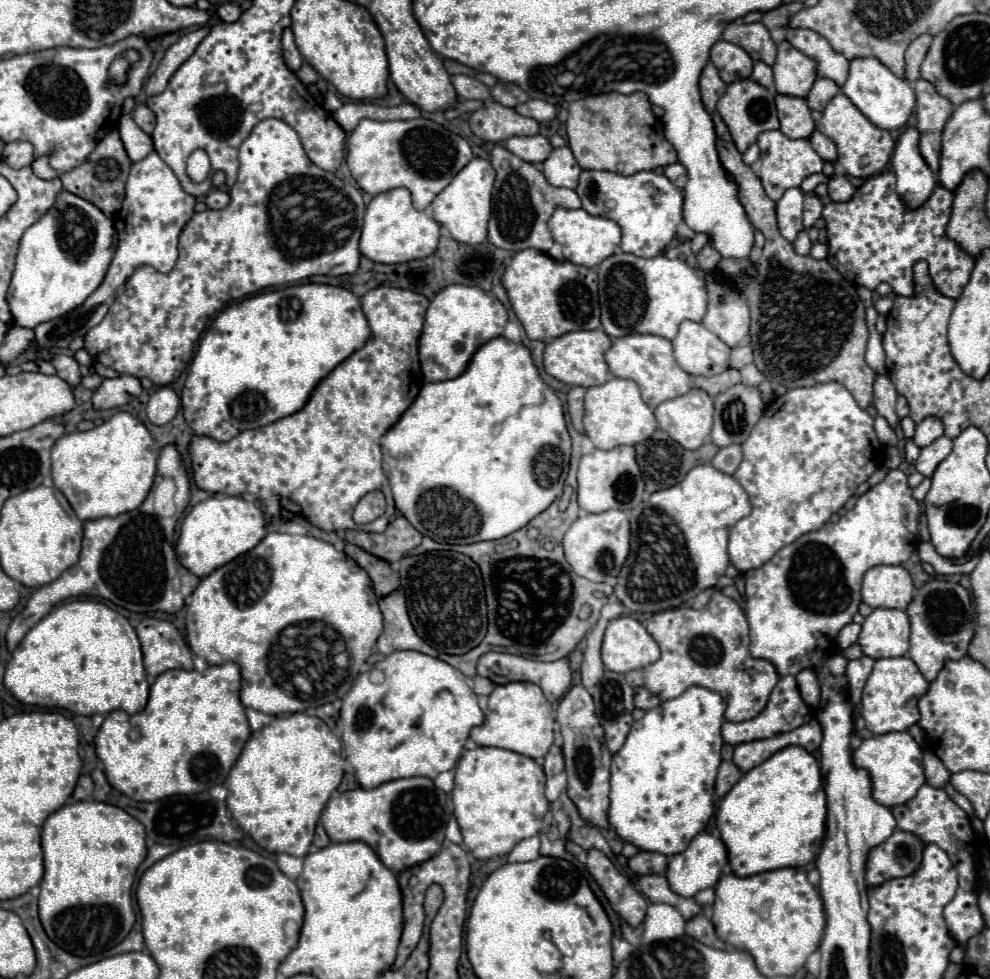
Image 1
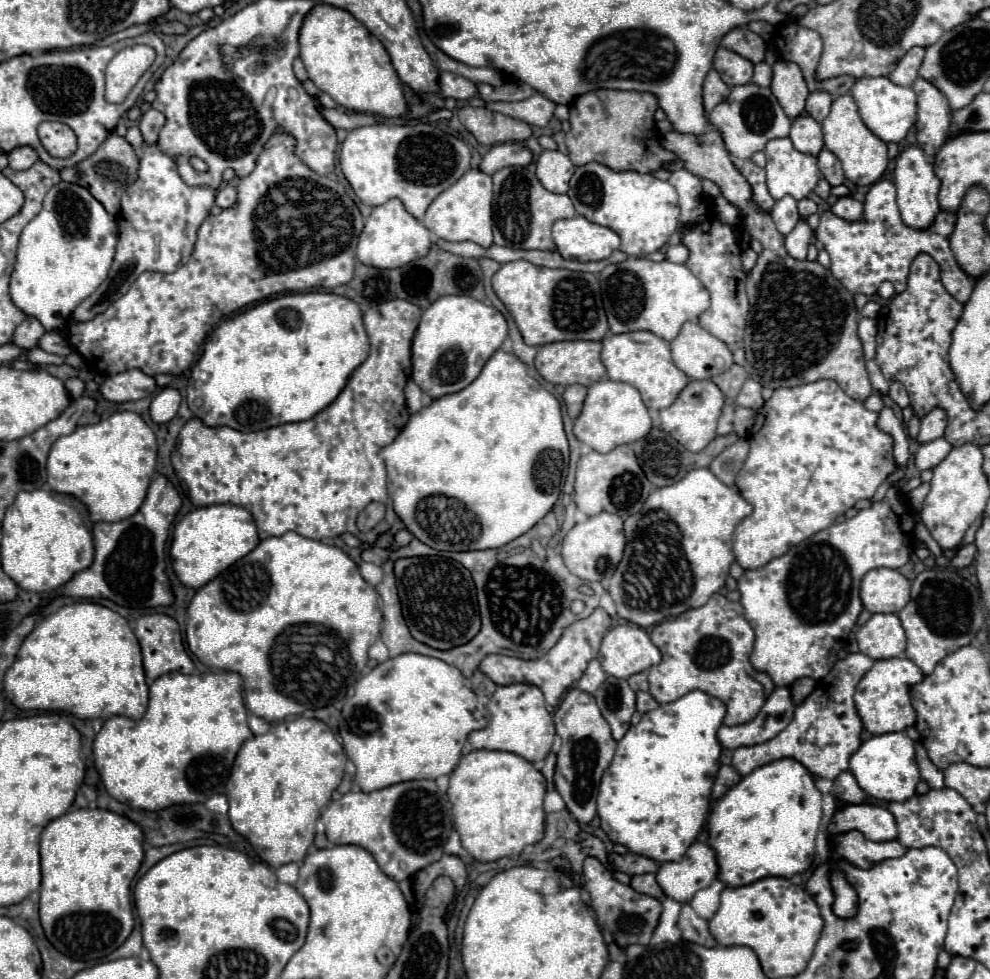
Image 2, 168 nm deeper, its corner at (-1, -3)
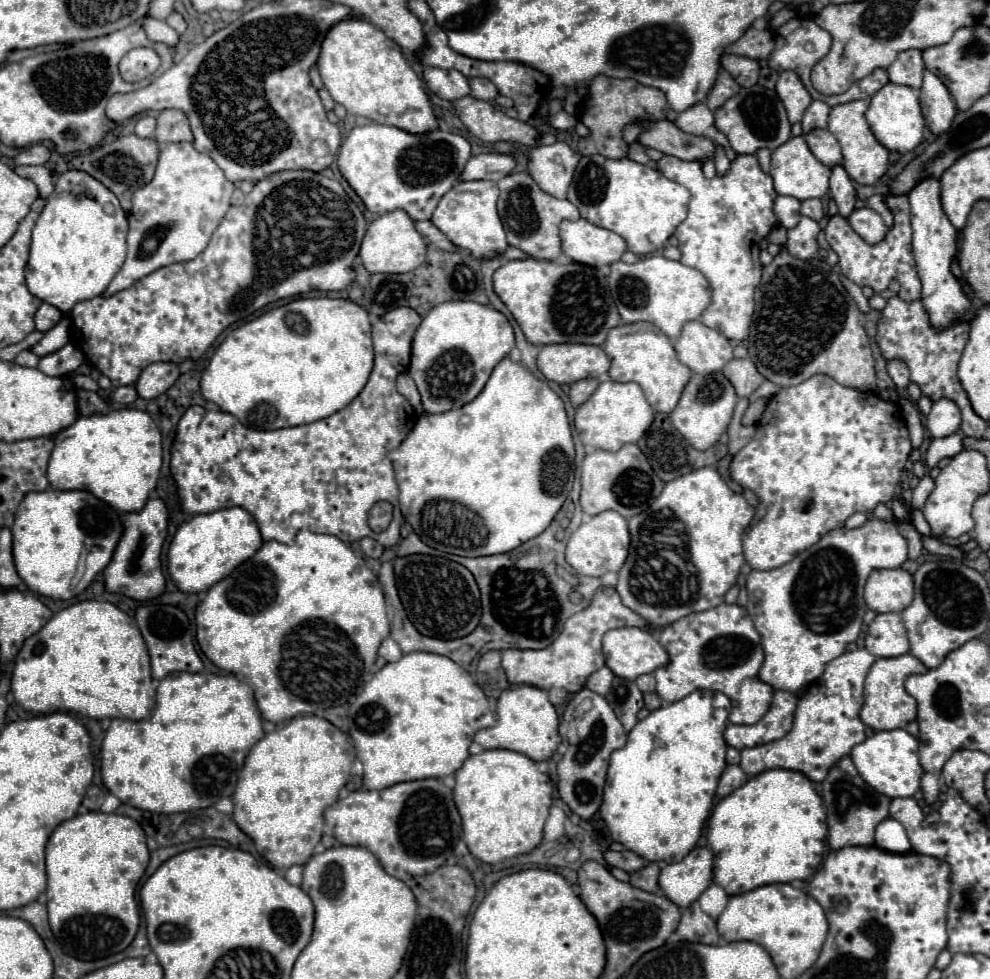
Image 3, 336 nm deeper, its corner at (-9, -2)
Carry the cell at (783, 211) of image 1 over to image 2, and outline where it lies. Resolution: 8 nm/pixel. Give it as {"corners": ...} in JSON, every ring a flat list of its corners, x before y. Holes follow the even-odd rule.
{"corners":[[785,195,783,199,775,201,775,205,771,209,771,217,775,221,777,231,781,235,789,235,789,231,793,231,793,227,801,219,801,215,797,211,797,199,793,199,791,195]]}

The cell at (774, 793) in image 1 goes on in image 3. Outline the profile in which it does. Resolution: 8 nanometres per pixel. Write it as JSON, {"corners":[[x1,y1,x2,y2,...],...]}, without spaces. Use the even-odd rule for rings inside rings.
{"corners":[[765,770,719,800,707,820,713,850,713,882,729,896,767,884,787,884,813,876,823,860,827,820,811,782,793,770]]}

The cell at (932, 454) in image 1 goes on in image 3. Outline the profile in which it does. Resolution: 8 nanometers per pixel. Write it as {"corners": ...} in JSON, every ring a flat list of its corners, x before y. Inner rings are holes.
{"corners":[[951,434,951,436,939,438,939,440,931,440,931,444,927,448,927,454,925,454,925,464,929,468,933,468,933,466,937,466,937,462,941,458,955,456,961,450,963,450,963,444,961,444,961,436,959,434]]}

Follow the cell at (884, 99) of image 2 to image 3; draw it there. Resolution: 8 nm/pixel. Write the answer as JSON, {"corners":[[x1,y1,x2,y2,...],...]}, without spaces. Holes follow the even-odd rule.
{"corners":[[885,84,869,102,867,110,867,122,875,138,881,142,891,152,905,154,917,148,917,144,923,140,923,130,925,130,925,118,921,114,919,106,919,90,909,88,909,86,899,86,899,84]]}

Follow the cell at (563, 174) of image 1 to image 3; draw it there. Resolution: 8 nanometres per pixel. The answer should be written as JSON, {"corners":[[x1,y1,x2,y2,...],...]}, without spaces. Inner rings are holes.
{"corners":[[555,142,551,146,535,146,529,152,527,172,545,190,545,194,555,198,567,198,567,188,571,184,579,154,565,142]]}

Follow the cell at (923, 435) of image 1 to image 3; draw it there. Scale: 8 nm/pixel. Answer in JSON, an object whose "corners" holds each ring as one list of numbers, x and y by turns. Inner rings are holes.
{"corners":[[941,398,933,402,933,408,927,416,927,430,931,432,933,438,951,436,959,430,959,426,961,426,961,412,953,400]]}

